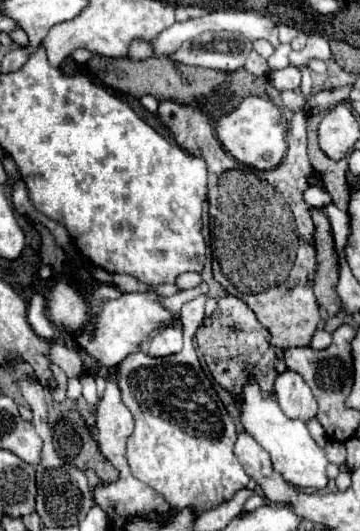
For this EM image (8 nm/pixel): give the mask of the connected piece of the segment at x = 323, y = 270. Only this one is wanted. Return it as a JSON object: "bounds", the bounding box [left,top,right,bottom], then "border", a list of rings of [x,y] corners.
{"bounds":[310,207,342,315],"border":[[[312,207],[310,215],[316,225],[314,241],[316,241],[316,263],[318,263],[316,275],[312,281],[312,289],[314,289],[318,303],[328,311],[328,315],[334,315],[342,309],[340,297],[336,293],[338,257],[334,253],[334,237],[332,237],[330,221],[328,221],[324,209]]]}

